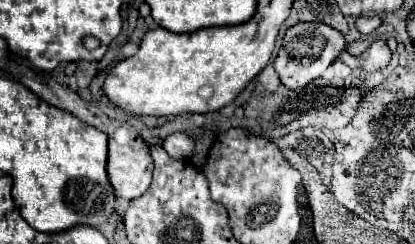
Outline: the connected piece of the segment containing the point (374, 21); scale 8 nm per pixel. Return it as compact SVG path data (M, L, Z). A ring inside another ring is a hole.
M358 17L358 31L360 33L372 33L382 21L378 17Z

